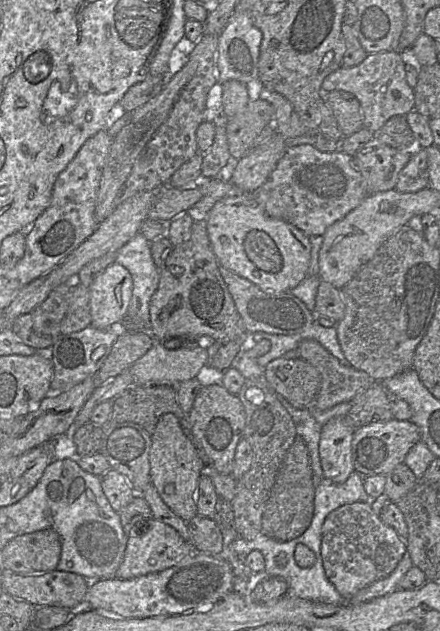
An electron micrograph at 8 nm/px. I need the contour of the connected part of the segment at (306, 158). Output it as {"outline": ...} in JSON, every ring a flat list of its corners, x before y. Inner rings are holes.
{"outline":[[308,144,288,147,268,180,255,193,257,202,270,217,292,224,307,236,323,236,330,225,367,196,365,180,353,156,341,150,321,152]]}

